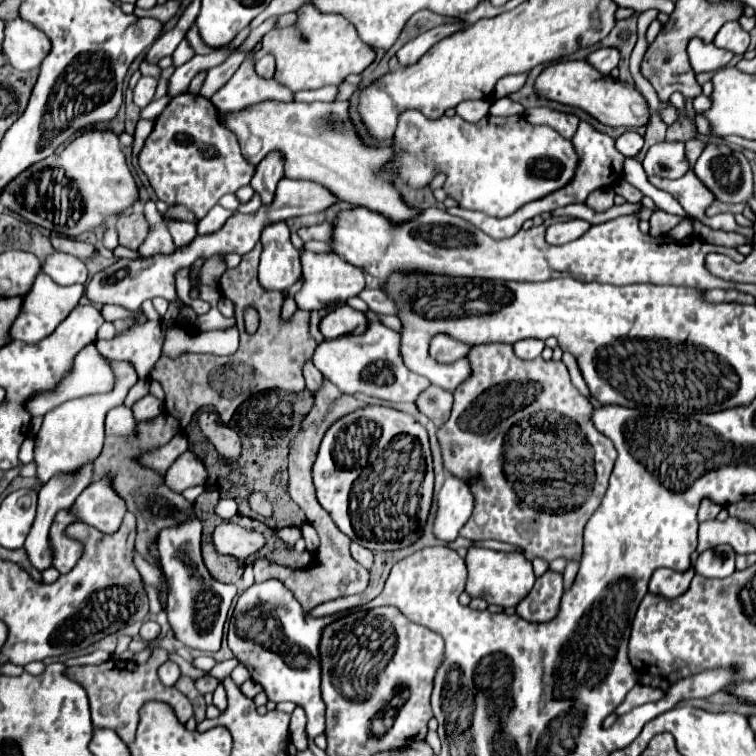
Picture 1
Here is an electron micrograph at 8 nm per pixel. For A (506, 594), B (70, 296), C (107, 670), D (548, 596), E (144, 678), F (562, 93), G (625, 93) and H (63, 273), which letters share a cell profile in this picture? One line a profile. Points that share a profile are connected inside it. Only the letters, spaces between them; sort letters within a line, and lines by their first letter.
A
B
C E
D
F G
H

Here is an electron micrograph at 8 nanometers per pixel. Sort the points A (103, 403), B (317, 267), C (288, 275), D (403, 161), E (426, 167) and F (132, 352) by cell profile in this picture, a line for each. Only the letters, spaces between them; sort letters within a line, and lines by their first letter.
A
B
C
D E
F

